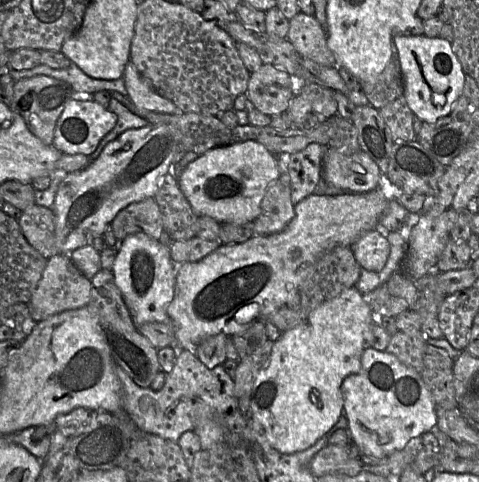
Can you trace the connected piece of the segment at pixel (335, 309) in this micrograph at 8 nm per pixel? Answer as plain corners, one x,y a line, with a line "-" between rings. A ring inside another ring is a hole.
351,287
342,291
338,296
320,304
309,313
307,319
303,323
289,329
288,331
284,331
282,335
274,341
271,355
259,371
249,394
252,419
261,425
263,433
272,447
283,454
292,454
304,451
314,445
337,423
339,417
343,414
343,394
341,391
341,384
348,375
355,374
361,369
362,353
366,347
372,347
372,325
373,310
366,301
365,295
360,293
356,287

